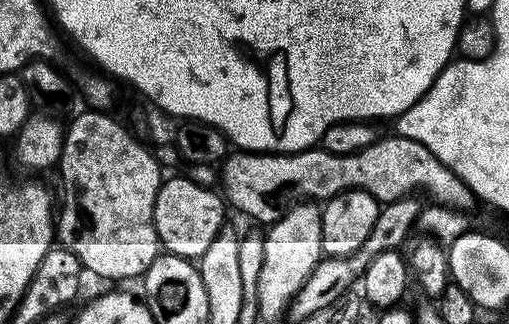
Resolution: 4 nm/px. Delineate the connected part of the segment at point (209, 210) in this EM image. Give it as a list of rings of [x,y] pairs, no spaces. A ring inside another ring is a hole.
[[[182,174],[182,176],[174,176],[171,178],[163,179],[162,185],[160,186],[160,190],[156,194],[156,206],[154,207],[154,225],[156,226],[156,234],[158,235],[158,243],[161,245],[163,249],[171,256],[182,256],[188,261],[194,262],[197,261],[202,255],[208,250],[208,246],[211,246],[213,240],[216,238],[219,231],[221,231],[224,225],[224,219],[222,219],[222,204],[224,208],[224,200],[221,195],[217,196],[217,191],[214,188],[205,188],[204,186],[200,186],[195,182],[195,180],[190,179],[189,175]]]

